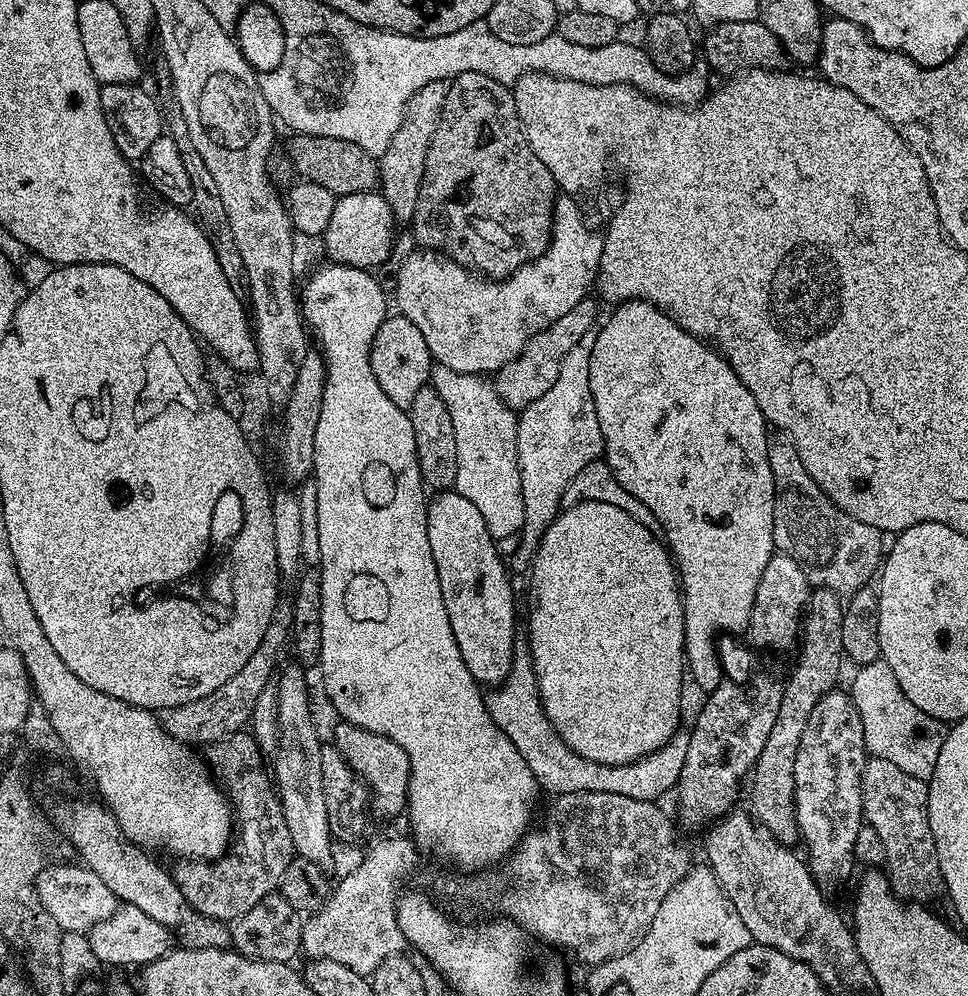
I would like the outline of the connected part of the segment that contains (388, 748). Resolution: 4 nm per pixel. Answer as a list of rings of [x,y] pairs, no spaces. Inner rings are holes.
[[[347,722],[337,723],[331,739],[337,750],[346,758],[346,762],[361,780],[368,785],[370,793],[370,808],[380,816],[396,816],[405,811],[408,806],[408,783],[410,782],[410,762],[406,758],[406,750],[398,746],[390,738],[377,732],[366,730],[362,726],[354,726]]]

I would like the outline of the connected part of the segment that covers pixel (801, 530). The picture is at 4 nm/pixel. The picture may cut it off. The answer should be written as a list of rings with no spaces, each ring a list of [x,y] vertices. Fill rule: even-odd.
[[[776,434],[768,442],[770,474],[776,487],[774,542],[777,553],[794,558],[807,569],[809,581],[847,598],[877,575],[885,551],[880,531],[843,512],[810,478],[798,450],[787,435]]]

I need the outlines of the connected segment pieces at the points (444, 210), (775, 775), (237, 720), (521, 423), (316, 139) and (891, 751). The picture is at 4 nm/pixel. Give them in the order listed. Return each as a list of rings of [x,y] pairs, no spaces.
[[[469,70],[460,76],[451,77],[446,102],[442,106],[442,114],[438,126],[434,130],[434,138],[430,142],[430,150],[426,154],[426,170],[422,174],[422,186],[418,194],[418,206],[414,218],[410,221],[410,228],[416,235],[416,240],[421,249],[435,250],[443,255],[457,260],[469,270],[475,270],[485,278],[503,278],[517,272],[523,264],[536,260],[545,250],[552,237],[552,207],[556,205],[558,189],[550,170],[542,166],[538,154],[530,146],[530,142],[524,137],[524,129],[520,126],[520,119],[514,106],[511,87],[503,84],[494,76],[478,74],[475,70]]]
[[[805,615],[802,621],[802,635],[798,641],[798,651],[795,653],[796,665],[788,676],[788,681],[782,684],[780,693],[780,705],[778,706],[778,718],[774,718],[774,726],[770,729],[770,735],[766,737],[766,746],[762,746],[762,754],[758,754],[755,765],[750,773],[752,780],[752,797],[749,798],[747,807],[750,815],[760,827],[766,829],[772,835],[772,839],[787,846],[795,845],[801,839],[800,827],[796,825],[796,791],[794,790],[794,758],[798,758],[798,742],[802,742],[802,734],[806,730],[806,722],[814,711],[814,706],[827,694],[837,687],[838,681],[832,674],[832,632],[826,628],[826,642],[828,648],[818,648],[816,638],[810,634],[812,620]]]
[[[277,603],[270,626],[266,634],[262,634],[262,642],[258,642],[258,647],[254,649],[254,654],[250,654],[246,666],[242,666],[242,670],[238,670],[234,678],[229,678],[225,684],[218,686],[218,690],[206,694],[206,698],[198,698],[194,702],[186,702],[177,708],[167,709],[162,720],[164,729],[175,740],[181,740],[189,746],[216,744],[219,740],[225,740],[226,737],[241,731],[251,721],[254,702],[258,702],[258,694],[262,694],[262,690],[269,687],[273,681],[274,671],[278,666],[276,659],[279,658],[280,651],[289,643],[291,630],[291,603]]]
[[[595,331],[582,334],[578,346],[566,354],[554,386],[550,386],[538,402],[522,409],[516,422],[524,527],[518,533],[520,548],[510,557],[510,572],[512,591],[520,598],[532,591],[532,559],[536,557],[544,531],[561,511],[564,491],[584,466],[601,459],[604,450],[604,435],[598,426],[598,414],[590,394],[590,354],[595,341]]]
[[[321,136],[291,137],[288,144],[288,156],[296,167],[297,177],[318,182],[318,186],[326,186],[336,197],[346,194],[362,194],[373,191],[378,184],[378,164],[362,146],[354,146],[354,142],[342,142],[342,138],[322,138]]]
[[[883,658],[861,664],[855,671],[850,695],[862,718],[864,746],[869,757],[886,758],[886,762],[894,762],[894,766],[906,770],[906,774],[914,774],[914,778],[925,782],[931,780],[934,766],[938,766],[945,725],[930,714],[922,714],[922,710],[902,694],[902,686],[898,686],[894,670],[890,670]]]

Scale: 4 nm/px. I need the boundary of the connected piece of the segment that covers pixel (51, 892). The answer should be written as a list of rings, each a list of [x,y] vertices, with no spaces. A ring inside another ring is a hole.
[[[49,863],[36,878],[36,893],[42,906],[50,914],[50,918],[54,918],[54,922],[58,922],[61,933],[76,931],[87,934],[94,926],[98,926],[98,922],[110,918],[110,914],[116,912],[118,901],[110,890],[110,886],[106,886],[106,882],[102,882],[102,878],[98,878],[98,874],[94,874],[94,870],[85,868],[79,863],[76,864]]]

